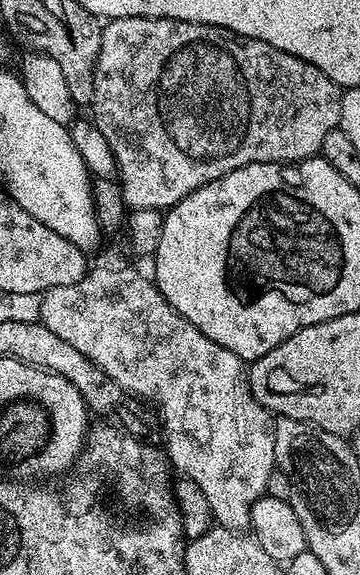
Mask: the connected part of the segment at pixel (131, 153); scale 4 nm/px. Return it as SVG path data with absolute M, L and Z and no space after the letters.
M120 17L109 20L103 26L100 53L94 63L94 101L92 118L104 133L108 145L118 162L117 182L122 189L122 198L127 208L152 209L162 211L175 207L188 193L203 187L205 183L216 181L244 165L253 163L284 163L293 165L304 159L313 159L324 145L324 137L332 133L340 121L343 88L338 87L327 75L320 73L316 65L304 61L300 57L292 57L289 49L282 51L270 41L246 39L242 35L224 27L213 27L192 21L176 21L175 19L153 19L152 17Z

